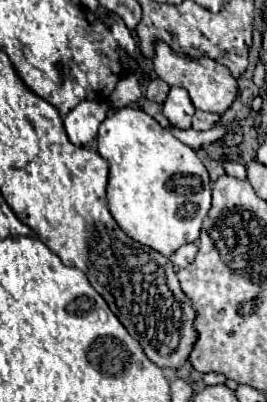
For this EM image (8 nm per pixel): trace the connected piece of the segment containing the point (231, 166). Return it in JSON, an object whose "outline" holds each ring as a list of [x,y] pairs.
{"outline":[[[225,161],[225,171],[227,171],[229,175],[237,177],[237,179],[243,179],[243,181],[245,181],[245,177],[247,177],[245,165],[241,165],[241,163],[237,163],[237,161]]]}

